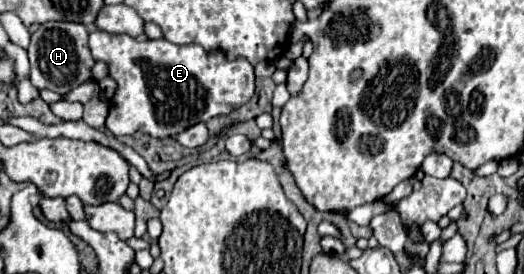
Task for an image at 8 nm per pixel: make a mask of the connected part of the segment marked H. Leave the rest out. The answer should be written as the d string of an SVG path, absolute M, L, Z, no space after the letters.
M45 22L31 34L29 60L31 60L31 84L39 90L47 88L57 94L67 94L71 88L91 80L91 68L95 60L91 58L87 46L87 28L81 22Z

